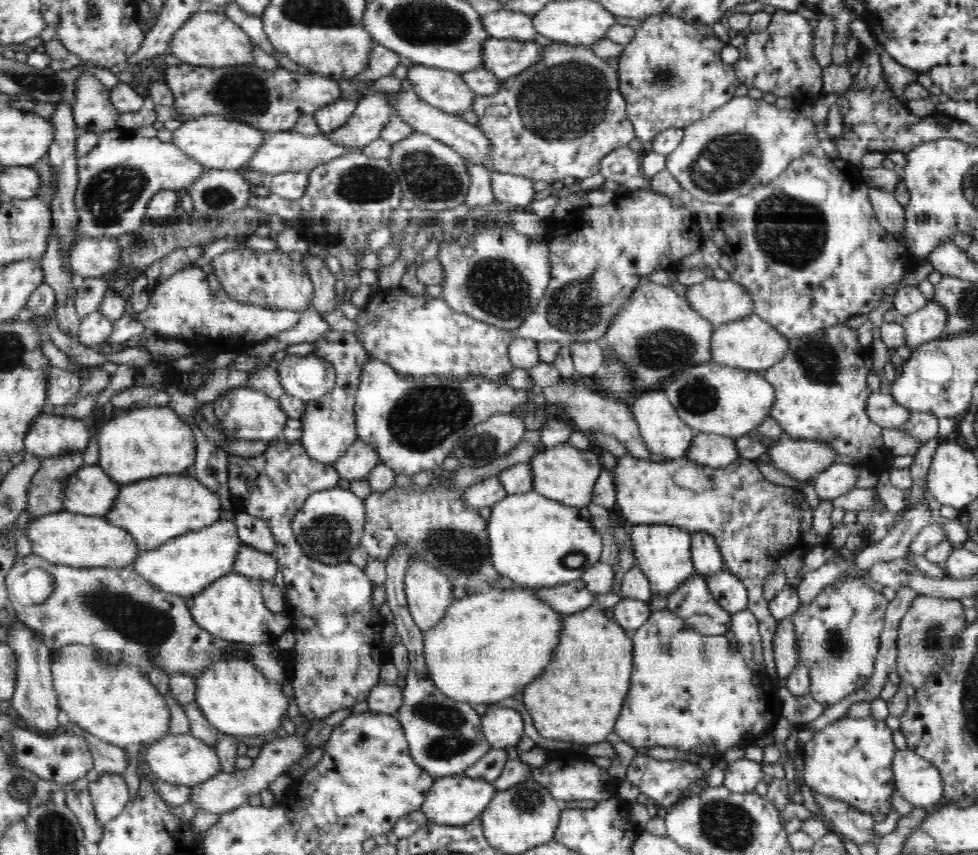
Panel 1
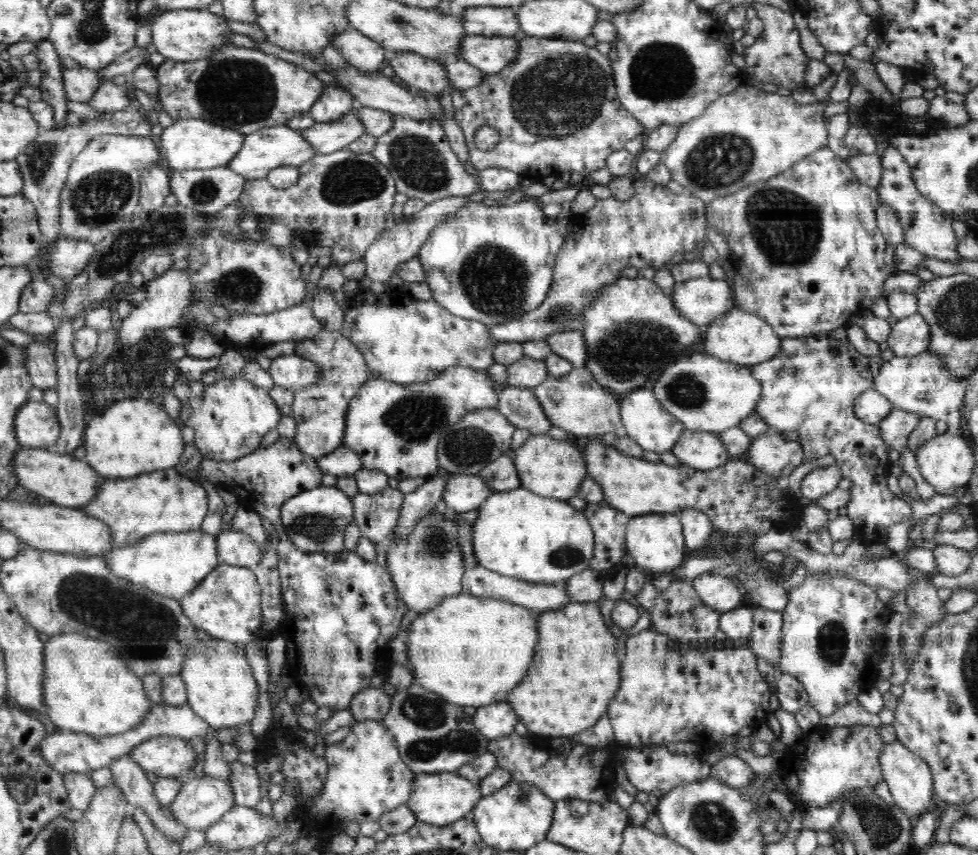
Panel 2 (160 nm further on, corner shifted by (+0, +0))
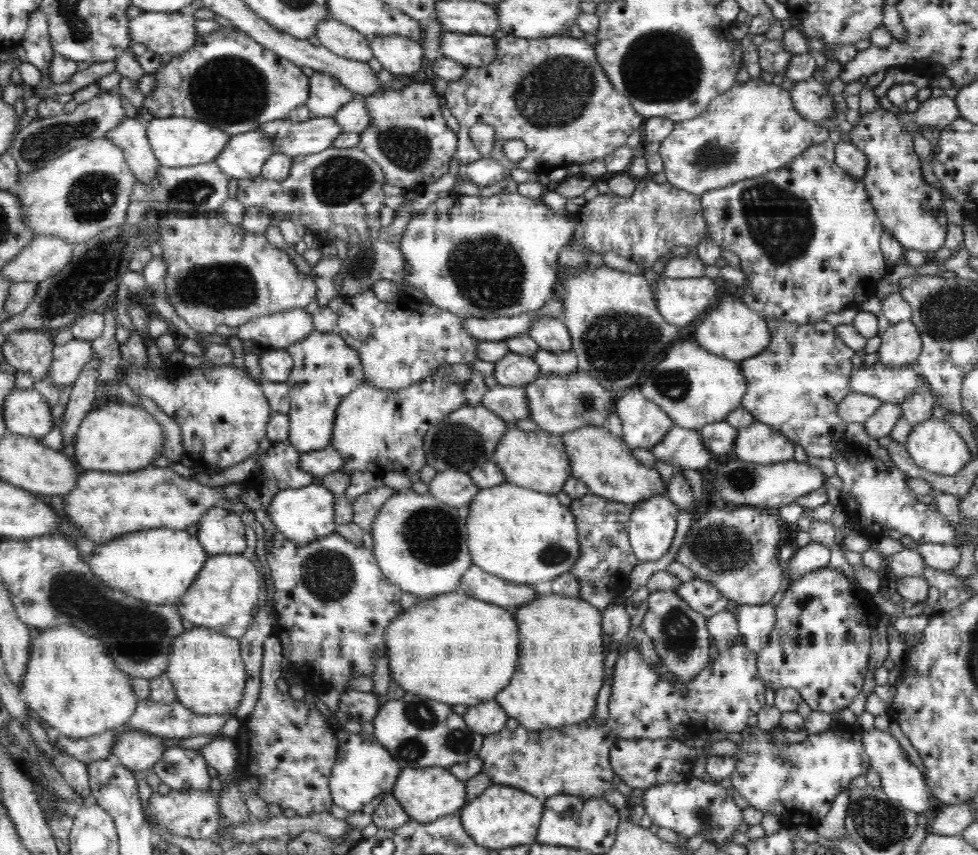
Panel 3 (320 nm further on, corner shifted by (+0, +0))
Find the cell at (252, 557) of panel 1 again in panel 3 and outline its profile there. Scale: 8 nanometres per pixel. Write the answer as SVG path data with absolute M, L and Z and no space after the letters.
M223 504L209 508L197 522L198 541L209 555L243 553L246 548L245 524L241 516Z

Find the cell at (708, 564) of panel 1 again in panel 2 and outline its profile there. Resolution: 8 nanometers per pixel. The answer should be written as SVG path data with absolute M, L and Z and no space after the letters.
M682 509L679 515L687 552L702 552L715 531L712 521L698 509Z

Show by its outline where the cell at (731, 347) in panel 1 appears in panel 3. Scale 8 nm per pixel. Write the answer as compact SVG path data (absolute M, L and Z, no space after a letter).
M732 296L720 299L716 308L710 310L710 314L694 328L694 340L698 345L712 354L738 362L759 355L769 345L770 339L771 332L764 318L744 301Z

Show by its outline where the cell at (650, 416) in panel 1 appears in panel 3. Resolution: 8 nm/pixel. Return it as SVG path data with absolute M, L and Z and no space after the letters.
M627 389L624 394L617 395L614 409L622 421L623 442L631 450L660 444L675 426L670 416L644 398L639 389Z

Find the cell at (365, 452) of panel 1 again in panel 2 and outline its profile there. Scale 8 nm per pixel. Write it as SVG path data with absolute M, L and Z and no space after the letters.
M343 444L332 451L332 454L322 456L317 462L318 469L324 475L332 475L337 478L350 477L364 469L360 454L346 448Z

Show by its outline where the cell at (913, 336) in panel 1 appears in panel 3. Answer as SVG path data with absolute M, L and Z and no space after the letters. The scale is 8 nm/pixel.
M908 319L891 324L881 335L878 364L887 368L904 368L916 363L922 350L921 336L914 323Z

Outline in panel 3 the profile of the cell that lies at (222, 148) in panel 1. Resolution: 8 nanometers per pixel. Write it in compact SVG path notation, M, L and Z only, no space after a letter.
M185 116L156 118L154 117L146 127L147 137L162 166L194 166L212 162L227 146L231 134L209 124Z

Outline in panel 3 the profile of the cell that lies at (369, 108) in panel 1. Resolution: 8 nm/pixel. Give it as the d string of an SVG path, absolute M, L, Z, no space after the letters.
M312 117L304 122L271 120L256 128L273 144L275 152L295 157L322 152L343 131L333 117Z

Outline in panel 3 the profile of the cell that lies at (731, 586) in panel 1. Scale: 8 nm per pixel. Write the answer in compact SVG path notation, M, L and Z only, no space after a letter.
M701 578L682 583L675 591L690 608L706 617L730 610L733 606L732 602L722 596L717 588Z

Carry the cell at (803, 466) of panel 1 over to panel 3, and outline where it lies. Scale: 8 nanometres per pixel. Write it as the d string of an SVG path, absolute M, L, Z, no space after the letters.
M756 421L748 428L738 429L733 449L739 460L768 466L794 460L796 446L786 436Z

